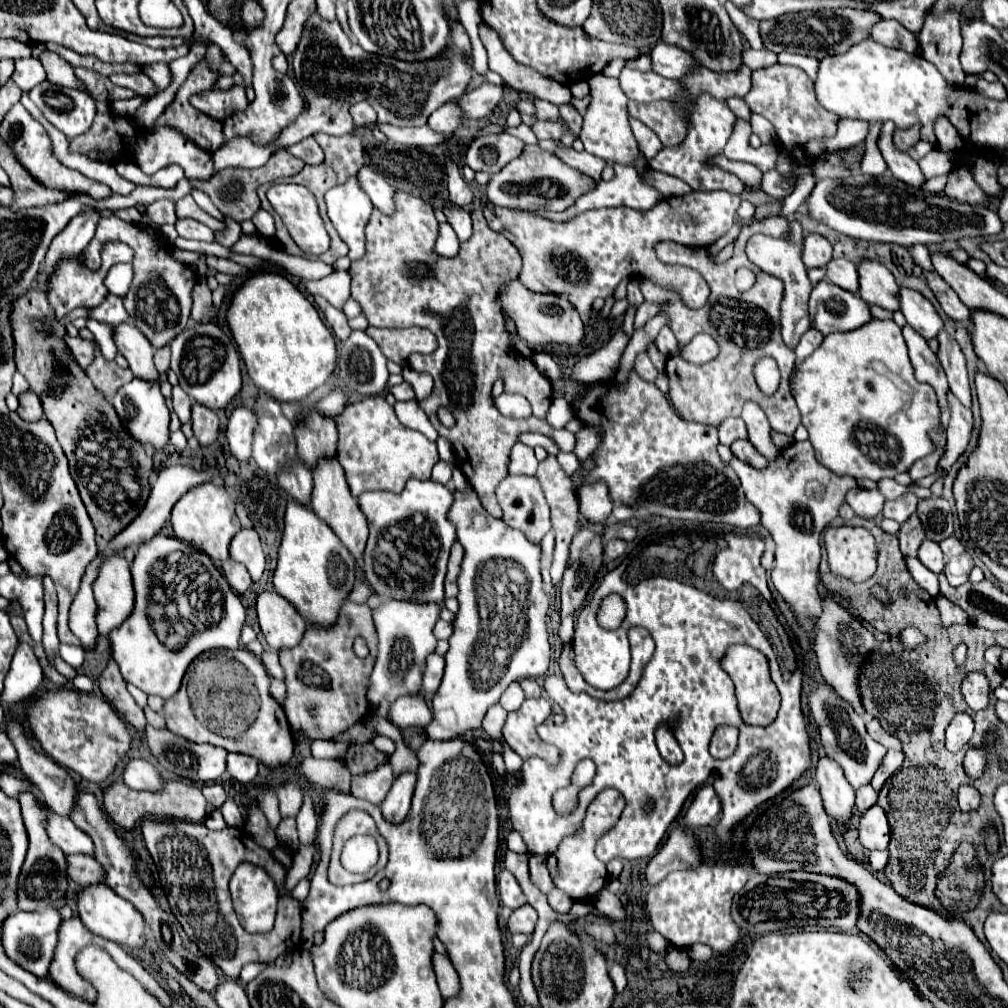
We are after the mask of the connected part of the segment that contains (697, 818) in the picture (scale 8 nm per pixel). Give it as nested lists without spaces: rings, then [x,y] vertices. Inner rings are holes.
[[[702,786],[696,792],[690,808],[686,810],[684,824],[686,824],[686,828],[690,828],[694,832],[700,826],[712,824],[718,818],[720,810],[722,810],[722,804],[720,804],[720,798],[718,798],[716,790],[712,786]]]

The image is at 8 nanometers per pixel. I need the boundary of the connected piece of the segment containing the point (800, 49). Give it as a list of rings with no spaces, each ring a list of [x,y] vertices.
[[[854,8],[804,10],[804,12],[784,14],[774,20],[760,22],[760,34],[762,34],[764,46],[776,54],[782,50],[790,50],[796,54],[824,60],[826,56],[842,54],[850,50],[850,46],[860,44],[862,40],[868,40],[874,28],[874,22],[880,22],[880,20],[882,20],[880,14],[874,14],[872,10],[854,10]]]

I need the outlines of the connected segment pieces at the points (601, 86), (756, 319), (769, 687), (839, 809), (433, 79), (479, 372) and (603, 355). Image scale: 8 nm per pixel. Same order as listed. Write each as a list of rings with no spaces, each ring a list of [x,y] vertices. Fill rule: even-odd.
[[[596,74],[588,80],[590,84],[590,104],[586,108],[584,114],[584,124],[580,130],[580,140],[584,142],[584,150],[594,154],[594,156],[605,158],[612,158],[614,162],[622,164],[622,166],[634,166],[634,160],[642,158],[646,160],[646,156],[642,154],[630,124],[628,124],[628,112],[626,112],[626,102],[628,98],[622,94],[618,78],[610,78],[604,74]]]
[[[774,216],[774,218],[766,218],[762,222],[742,228],[734,244],[734,256],[726,262],[712,262],[710,258],[706,258],[704,250],[678,246],[674,242],[660,242],[656,246],[656,252],[662,262],[690,266],[704,276],[712,292],[710,292],[708,304],[702,310],[682,312],[682,302],[672,302],[672,294],[666,294],[666,290],[658,290],[652,282],[640,282],[640,290],[646,302],[662,304],[662,314],[668,316],[668,328],[674,332],[680,344],[688,344],[696,334],[704,332],[704,334],[710,334],[720,346],[720,354],[712,362],[702,364],[702,366],[692,366],[684,362],[682,358],[666,360],[666,376],[669,380],[668,398],[672,400],[672,406],[684,420],[718,426],[728,416],[740,416],[742,404],[746,400],[752,400],[766,412],[770,426],[776,432],[792,436],[796,428],[800,426],[800,414],[788,388],[788,378],[792,374],[796,354],[792,348],[784,344],[782,334],[780,334],[780,304],[784,298],[782,280],[758,270],[758,266],[754,266],[744,252],[748,238],[758,232],[772,236],[772,238],[784,238],[788,234],[788,220]],[[738,268],[748,268],[756,274],[756,282],[748,292],[736,290],[734,276]],[[764,356],[770,356],[778,362],[780,376],[782,376],[778,390],[770,396],[758,390],[758,384],[754,378],[754,364]]]
[[[732,644],[728,646],[724,658],[720,660],[720,666],[730,674],[730,678],[736,684],[736,700],[738,700],[742,722],[754,724],[754,726],[770,724],[778,713],[778,688],[770,680],[766,658],[756,648],[750,648],[744,644]]]
[[[822,756],[816,764],[816,782],[824,800],[824,808],[834,818],[832,824],[846,824],[854,808],[854,788],[846,780],[844,770],[832,758]]]
[[[314,12],[306,22],[302,40],[294,52],[294,76],[306,98],[306,108],[292,124],[266,144],[254,144],[250,136],[236,136],[224,142],[213,153],[214,168],[219,171],[228,166],[260,168],[276,150],[288,148],[298,140],[317,133],[343,136],[354,129],[349,112],[350,104],[358,100],[368,100],[376,110],[380,122],[400,124],[400,126],[424,126],[428,116],[446,104],[448,100],[462,96],[472,82],[476,70],[472,66],[472,56],[448,46],[440,58],[426,62],[404,62],[390,56],[368,54],[358,44],[342,32],[338,22],[322,22]]]
[[[396,192],[392,216],[380,212],[378,208],[374,208],[374,212],[372,212],[372,218],[366,226],[366,254],[362,260],[354,262],[354,266],[352,266],[354,272],[351,275],[351,297],[360,304],[362,314],[366,316],[370,326],[394,326],[394,328],[418,326],[428,328],[430,332],[436,334],[438,350],[434,354],[408,358],[408,362],[414,370],[428,372],[434,378],[434,392],[426,400],[418,402],[418,406],[428,414],[436,432],[454,444],[456,464],[464,472],[464,476],[468,478],[470,486],[478,492],[482,506],[492,516],[500,518],[502,510],[496,502],[496,488],[502,482],[502,478],[506,478],[506,460],[508,460],[510,448],[518,442],[518,436],[524,432],[542,432],[542,434],[550,436],[552,440],[556,440],[560,450],[572,452],[574,450],[574,434],[564,430],[564,428],[554,430],[544,420],[530,420],[530,422],[502,420],[502,414],[498,414],[498,410],[494,408],[494,402],[490,396],[492,384],[498,378],[502,378],[504,392],[518,392],[518,394],[526,396],[528,402],[532,404],[534,416],[544,418],[548,412],[548,406],[552,402],[552,382],[538,372],[538,368],[534,366],[534,362],[530,358],[522,358],[514,350],[514,346],[510,344],[510,334],[506,330],[506,322],[504,322],[502,312],[498,310],[498,304],[496,304],[498,288],[504,282],[514,280],[518,276],[518,270],[522,264],[518,258],[518,250],[512,246],[512,242],[506,236],[488,228],[480,208],[472,210],[470,216],[472,216],[474,236],[470,236],[470,240],[460,244],[460,252],[454,258],[446,258],[446,256],[436,254],[436,250],[434,250],[439,223],[436,222],[436,218],[432,214],[432,206],[426,204],[418,196],[406,194],[406,192]],[[440,406],[448,406],[452,410],[452,414],[456,416],[458,424],[452,430],[444,428],[438,422],[436,410]]]
[[[620,328],[604,348],[596,350],[596,354],[580,358],[574,364],[572,372],[566,376],[566,380],[578,380],[586,384],[600,382],[600,380],[612,380],[612,374],[620,362],[626,342],[628,342],[628,336]]]

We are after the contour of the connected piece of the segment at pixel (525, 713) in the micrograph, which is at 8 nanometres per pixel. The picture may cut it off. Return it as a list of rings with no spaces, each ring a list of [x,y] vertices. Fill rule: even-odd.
[[[546,698],[524,700],[516,712],[508,714],[504,726],[504,738],[512,746],[512,750],[520,756],[536,754],[548,762],[558,758],[558,752],[553,745],[543,742],[536,734],[536,726],[542,724],[550,716],[552,708]],[[537,746],[537,750],[536,750]]]

